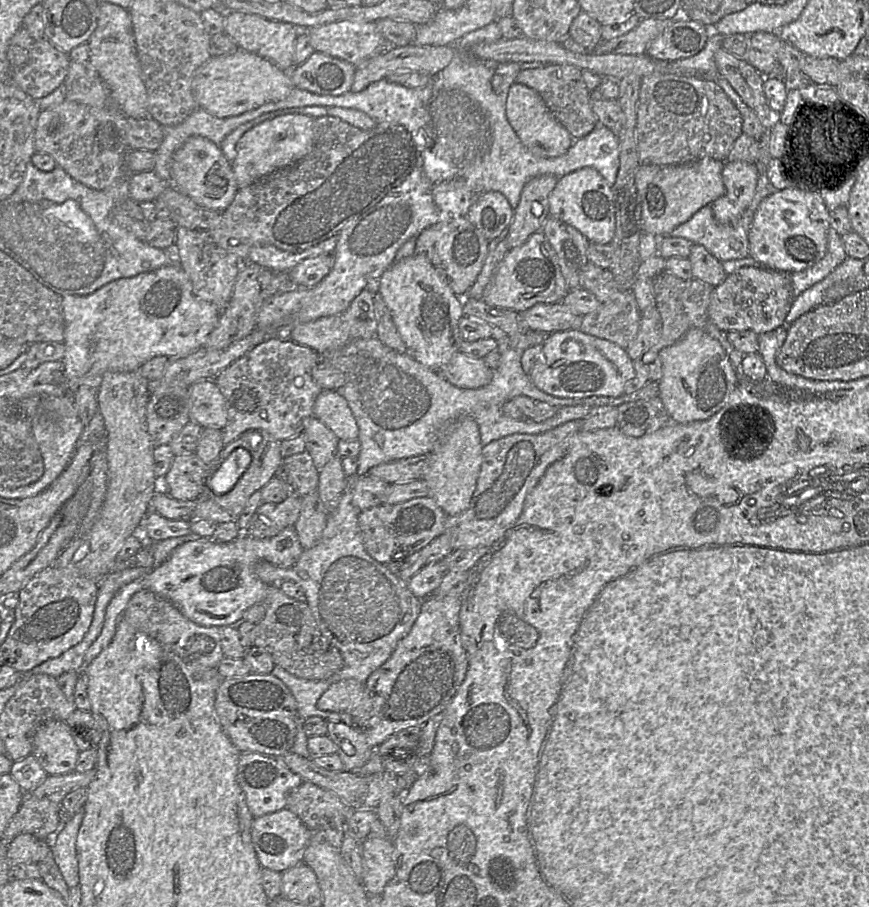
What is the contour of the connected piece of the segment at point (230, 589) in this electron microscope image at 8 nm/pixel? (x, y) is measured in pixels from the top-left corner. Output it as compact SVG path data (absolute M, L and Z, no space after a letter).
M294 526L277 535L254 538L239 535L230 542L200 538L177 547L161 565L143 577L143 589L172 602L192 622L202 626L234 626L244 622L244 612L258 602L264 602L268 585L254 571L255 564L266 560L278 567L293 566L303 552Z

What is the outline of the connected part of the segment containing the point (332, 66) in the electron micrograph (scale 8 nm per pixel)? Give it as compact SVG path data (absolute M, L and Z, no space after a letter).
M315 51L303 64L295 66L289 74L295 88L319 95L339 96L350 91L355 66Z

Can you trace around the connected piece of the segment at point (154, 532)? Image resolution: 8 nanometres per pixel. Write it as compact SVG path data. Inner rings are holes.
M152 511L144 517L140 525L145 541L152 543L188 535L191 533L190 524L189 520L171 520Z

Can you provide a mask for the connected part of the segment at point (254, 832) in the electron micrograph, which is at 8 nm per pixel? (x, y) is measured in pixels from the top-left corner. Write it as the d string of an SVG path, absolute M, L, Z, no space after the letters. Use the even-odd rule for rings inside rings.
M284 808L254 818L251 827L251 839L261 866L273 871L284 872L303 862L303 856L312 832L296 814Z

